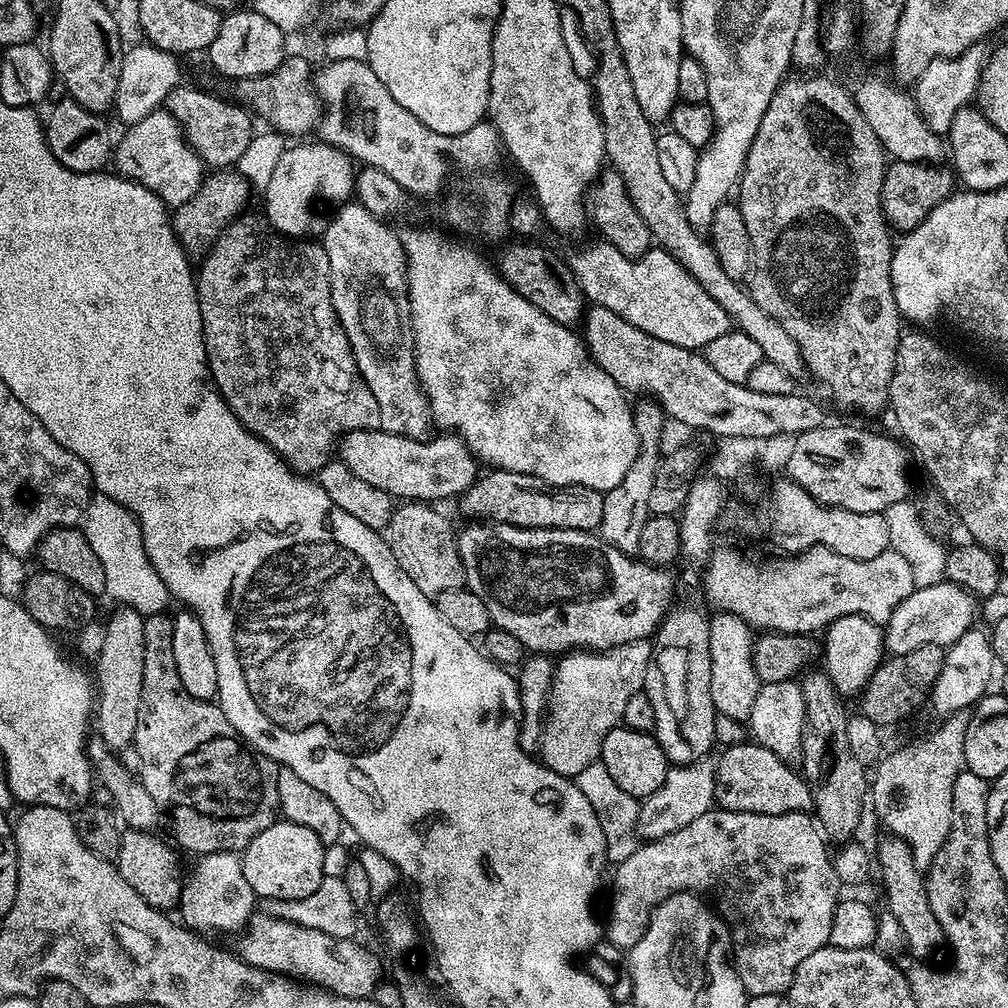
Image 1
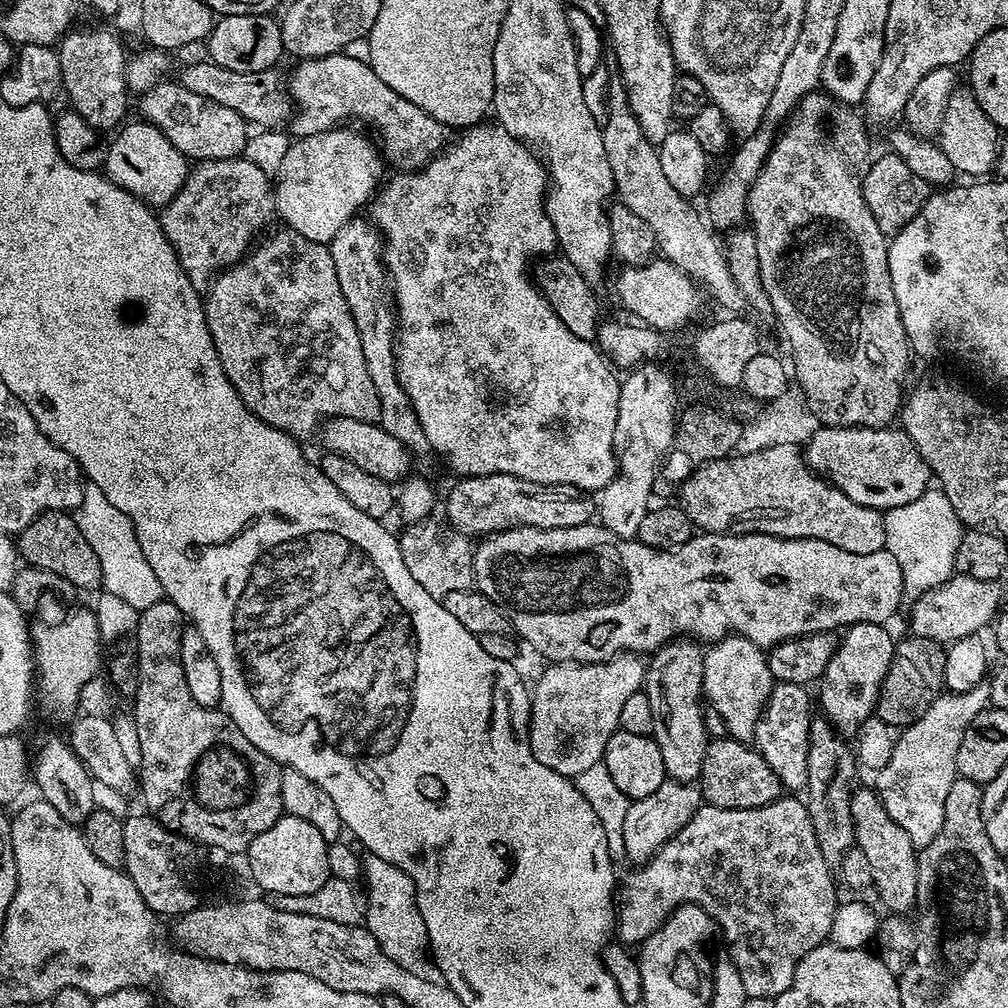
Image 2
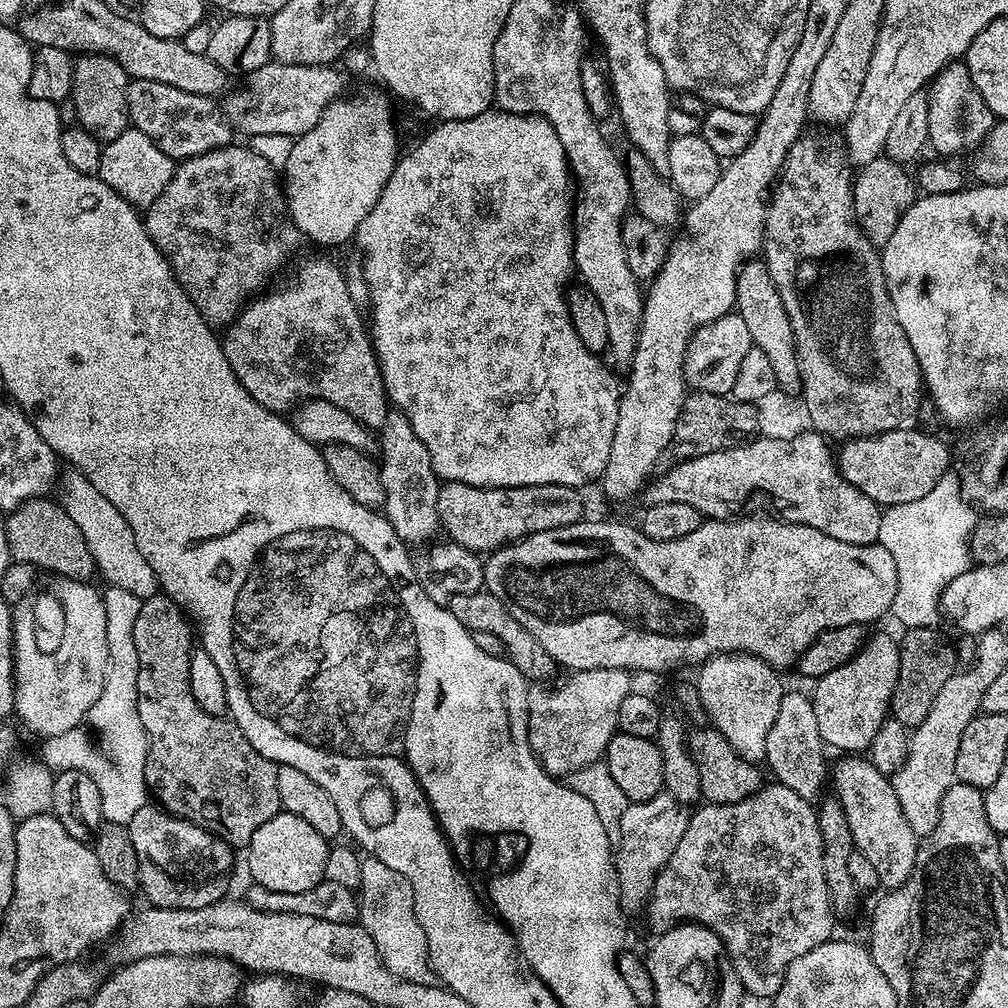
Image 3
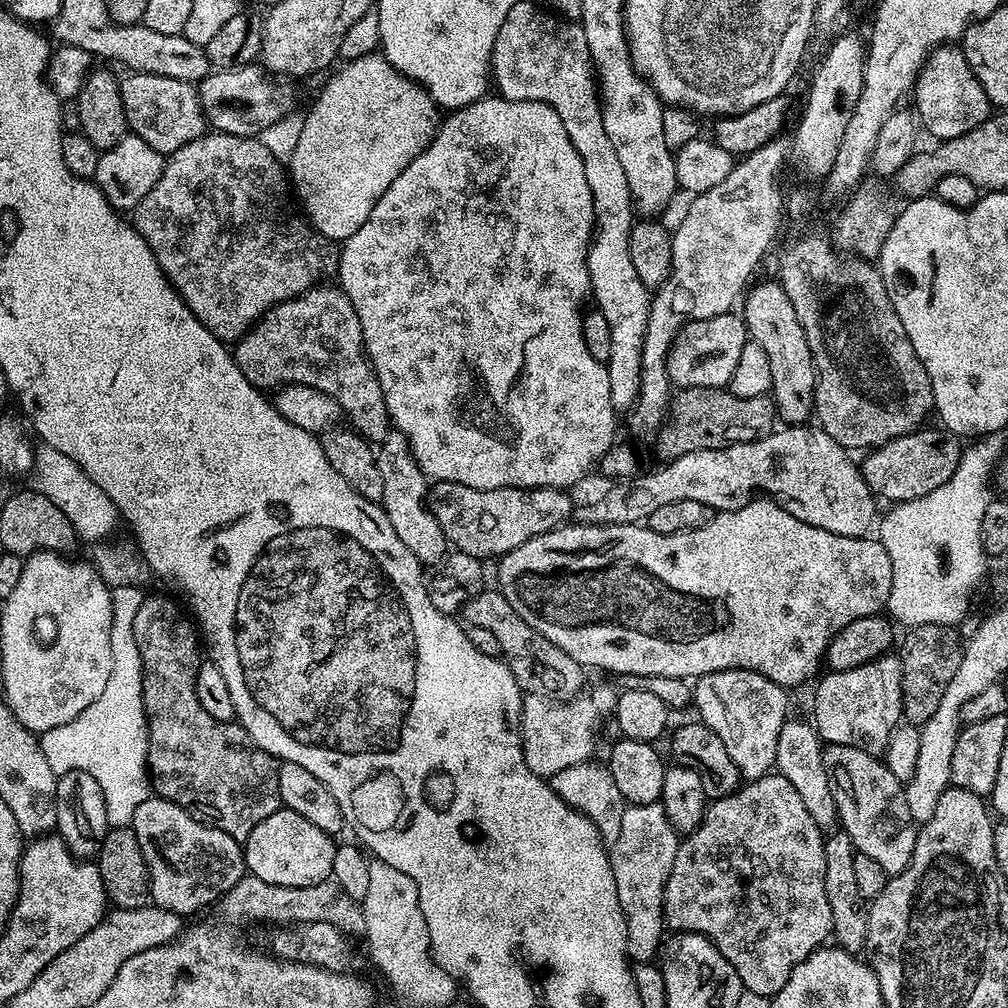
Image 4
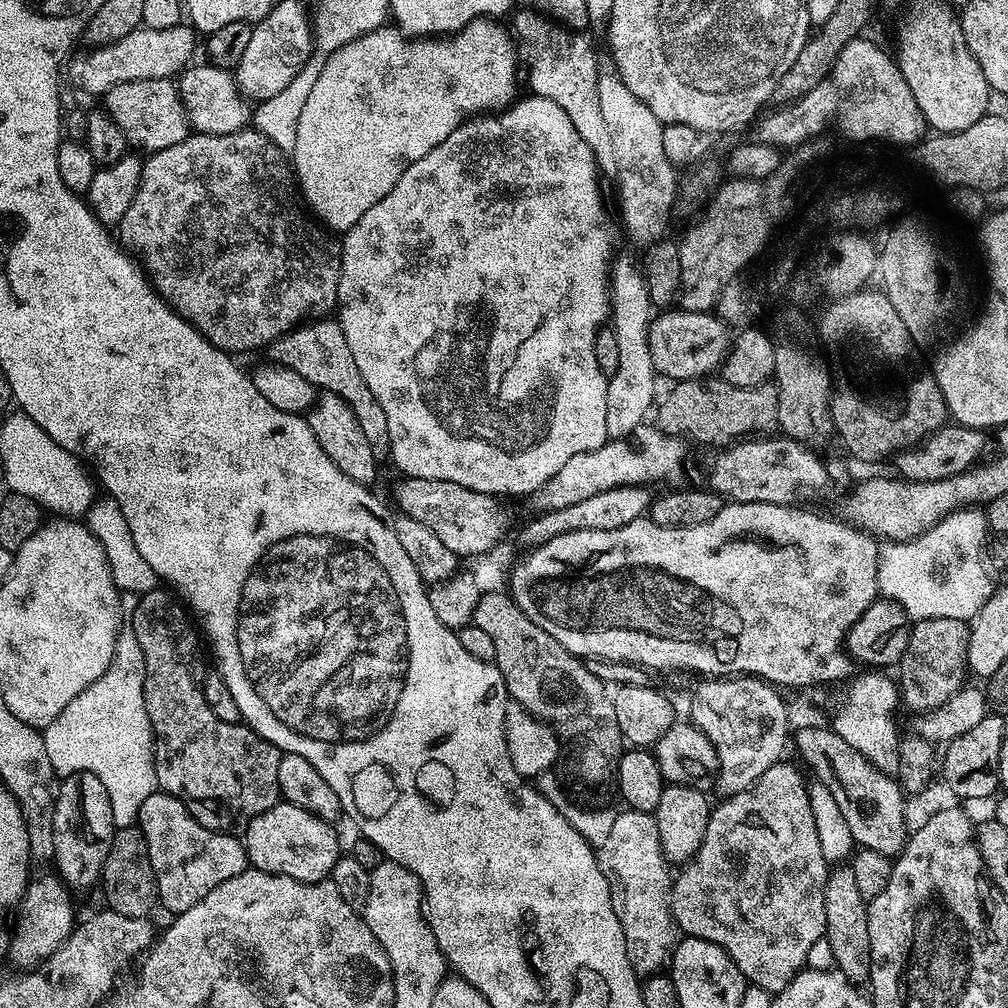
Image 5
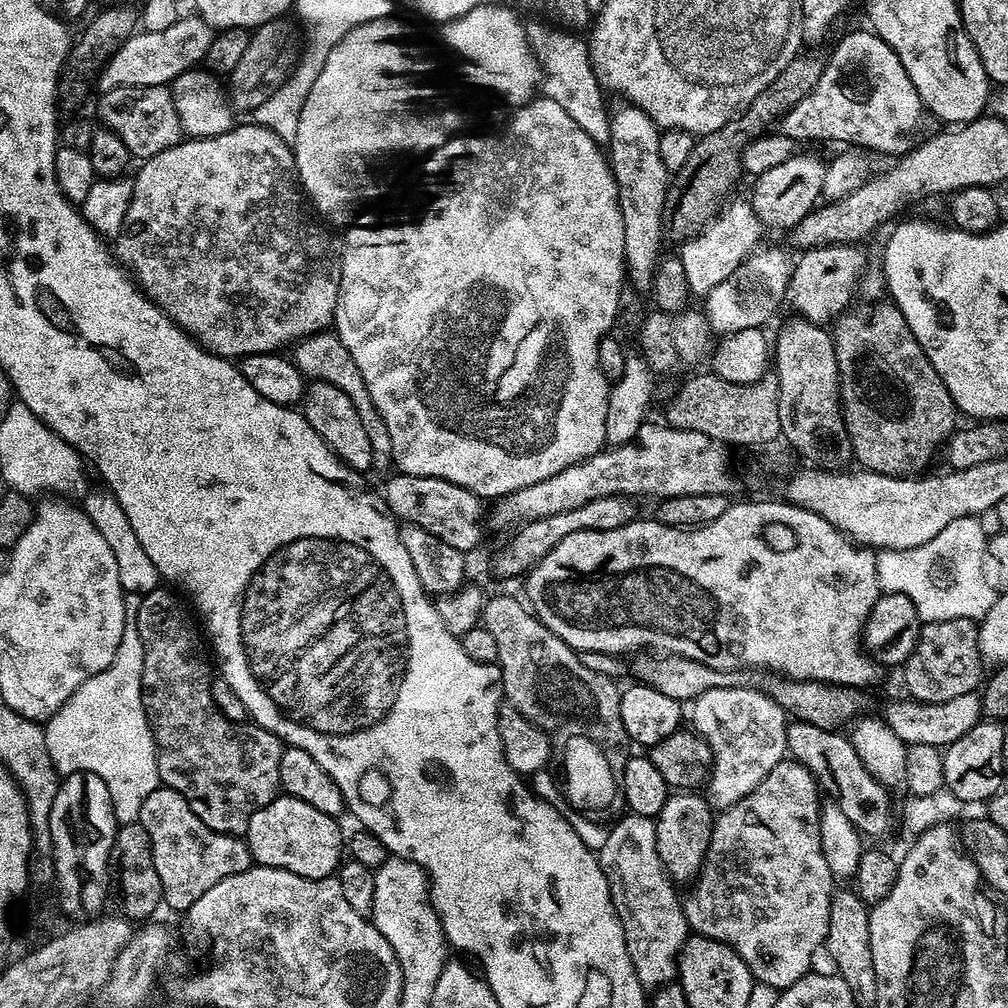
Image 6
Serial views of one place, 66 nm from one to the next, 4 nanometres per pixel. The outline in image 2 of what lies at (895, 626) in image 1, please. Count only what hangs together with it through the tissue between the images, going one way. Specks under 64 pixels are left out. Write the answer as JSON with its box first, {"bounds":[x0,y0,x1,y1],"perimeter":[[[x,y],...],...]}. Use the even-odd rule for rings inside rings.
{"bounds":[911,574,1001,646],"perimeter":[[[953,574],[945,584],[938,586],[933,592],[927,592],[925,596],[915,599],[911,635],[939,640],[941,644],[948,646],[955,640],[966,638],[967,635],[983,633],[995,621],[1001,607],[1000,586],[994,580],[979,580]]]}

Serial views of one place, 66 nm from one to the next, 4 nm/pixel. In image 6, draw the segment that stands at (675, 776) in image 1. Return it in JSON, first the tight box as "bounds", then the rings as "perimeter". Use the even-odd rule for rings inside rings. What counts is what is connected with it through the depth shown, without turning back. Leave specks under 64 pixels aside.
{"bounds":[598,814,690,990],"perimeter":[[[624,814],[624,817],[608,828],[605,845],[598,851],[600,869],[606,874],[612,901],[616,907],[618,918],[624,927],[624,938],[628,947],[630,962],[644,983],[645,989],[655,990],[661,985],[673,983],[678,976],[678,957],[684,941],[690,935],[688,923],[682,911],[682,900],[674,887],[673,881],[665,872],[658,858],[658,842],[656,841],[656,822],[650,816],[634,816]]]}

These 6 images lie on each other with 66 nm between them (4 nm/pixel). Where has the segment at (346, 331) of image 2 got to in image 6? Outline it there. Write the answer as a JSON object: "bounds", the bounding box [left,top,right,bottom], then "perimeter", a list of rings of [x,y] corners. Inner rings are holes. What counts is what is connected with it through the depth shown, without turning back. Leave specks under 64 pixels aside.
{"bounds":[294,330,394,470],"perimeter":[[[332,330],[315,332],[312,336],[295,341],[295,348],[294,363],[299,372],[303,372],[305,377],[312,380],[322,380],[338,386],[338,390],[342,390],[342,394],[346,394],[350,398],[350,402],[354,402],[354,410],[358,410],[358,418],[362,418],[362,426],[370,437],[372,468],[378,470],[378,468],[389,467],[391,469],[394,461],[390,430],[386,430],[386,422],[382,422],[382,414],[378,414],[378,406],[374,406],[374,398],[370,398],[370,390],[366,390],[362,370],[358,370],[354,358],[350,358],[350,350],[346,350],[346,346],[342,346],[339,336]]]}

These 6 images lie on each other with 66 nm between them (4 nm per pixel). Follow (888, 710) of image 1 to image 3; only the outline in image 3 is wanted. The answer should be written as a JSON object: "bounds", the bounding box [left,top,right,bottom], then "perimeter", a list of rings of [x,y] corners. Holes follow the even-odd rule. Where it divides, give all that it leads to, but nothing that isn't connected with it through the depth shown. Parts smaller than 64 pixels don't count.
{"bounds":[891,627,957,729],"perimeter":[[[935,627],[909,628],[899,637],[900,645],[900,669],[898,670],[898,682],[892,691],[891,719],[902,722],[906,729],[917,728],[930,714],[930,706],[934,706],[934,698],[938,698],[938,690],[957,671],[957,649],[948,645],[942,637],[936,633]]]}

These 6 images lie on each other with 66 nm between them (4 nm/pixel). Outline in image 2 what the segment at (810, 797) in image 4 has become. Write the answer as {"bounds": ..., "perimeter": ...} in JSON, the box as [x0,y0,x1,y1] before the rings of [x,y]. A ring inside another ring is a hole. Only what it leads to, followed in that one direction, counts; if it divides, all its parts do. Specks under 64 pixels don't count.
{"bounds":[754,683,814,790],"perimeter":[[[777,683],[775,687],[773,687],[772,693],[768,695],[768,703],[764,705],[764,712],[760,716],[760,721],[756,727],[754,747],[756,751],[762,754],[762,758],[766,758],[766,762],[770,762],[770,770],[774,770],[774,774],[778,774],[781,785],[783,785],[785,789],[800,788],[800,790],[804,790],[808,787],[808,755],[810,754],[810,742],[808,739],[810,738],[810,726],[812,725],[812,721],[814,719],[814,713],[811,712],[811,708],[814,708],[814,700],[813,697],[812,700],[810,697],[808,697],[808,691],[809,689],[803,684]]]}

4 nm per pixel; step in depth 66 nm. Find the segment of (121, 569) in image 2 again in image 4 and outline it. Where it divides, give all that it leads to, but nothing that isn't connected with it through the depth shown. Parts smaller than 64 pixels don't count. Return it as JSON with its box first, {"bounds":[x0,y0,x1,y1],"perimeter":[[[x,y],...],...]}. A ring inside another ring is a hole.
{"bounds":[34,446,118,541],"perimeter":[[[47,446],[37,447],[34,452],[35,476],[35,491],[46,494],[46,498],[50,498],[50,502],[54,502],[54,506],[58,506],[58,510],[62,510],[66,518],[70,518],[70,526],[74,526],[81,541],[104,540],[115,530],[118,513],[114,502],[106,498],[102,486],[94,483],[86,474],[86,470],[82,470],[82,466],[74,462],[74,458],[66,458],[62,450]]]}

